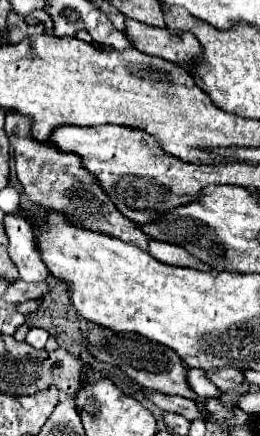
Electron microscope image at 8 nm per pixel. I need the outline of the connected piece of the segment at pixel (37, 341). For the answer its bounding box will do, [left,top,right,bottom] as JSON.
[26,328,48,350]

